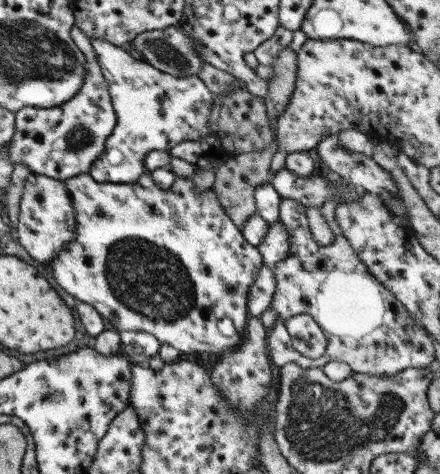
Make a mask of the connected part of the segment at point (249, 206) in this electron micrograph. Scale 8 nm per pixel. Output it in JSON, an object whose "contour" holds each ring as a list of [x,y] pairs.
{"contour":[[[273,138],[268,147],[250,153],[237,153],[224,163],[220,163],[216,169],[216,180],[212,189],[214,189],[222,209],[240,230],[242,230],[242,225],[246,224],[246,219],[256,213],[254,190],[256,190],[256,186],[268,183],[270,180],[270,161],[276,152],[278,152],[278,141]]]}

